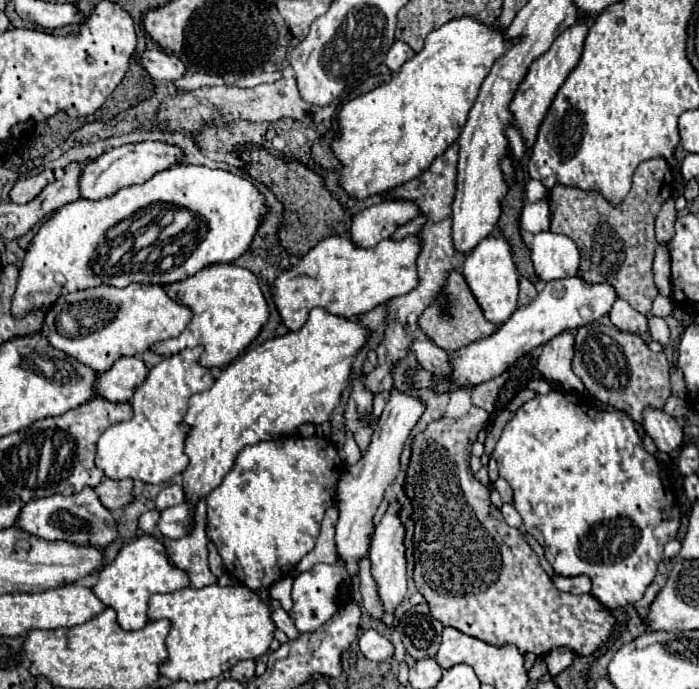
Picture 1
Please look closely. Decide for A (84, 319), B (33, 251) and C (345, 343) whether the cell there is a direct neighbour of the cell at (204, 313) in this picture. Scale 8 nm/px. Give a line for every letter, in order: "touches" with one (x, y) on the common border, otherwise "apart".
A: touches (185, 325)
B: touches (199, 270)
C: touches (237, 357)

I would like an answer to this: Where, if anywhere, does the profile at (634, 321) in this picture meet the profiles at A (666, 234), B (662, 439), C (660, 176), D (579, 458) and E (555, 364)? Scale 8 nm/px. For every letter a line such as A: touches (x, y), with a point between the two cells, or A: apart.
A: apart
B: apart
C: touches (632, 306)
D: apart
E: apart

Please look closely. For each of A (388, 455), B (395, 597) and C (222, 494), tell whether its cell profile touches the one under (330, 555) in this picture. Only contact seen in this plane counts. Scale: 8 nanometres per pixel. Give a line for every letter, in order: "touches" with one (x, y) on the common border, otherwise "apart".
A: touches (335, 531)
B: apart
C: touches (317, 535)

